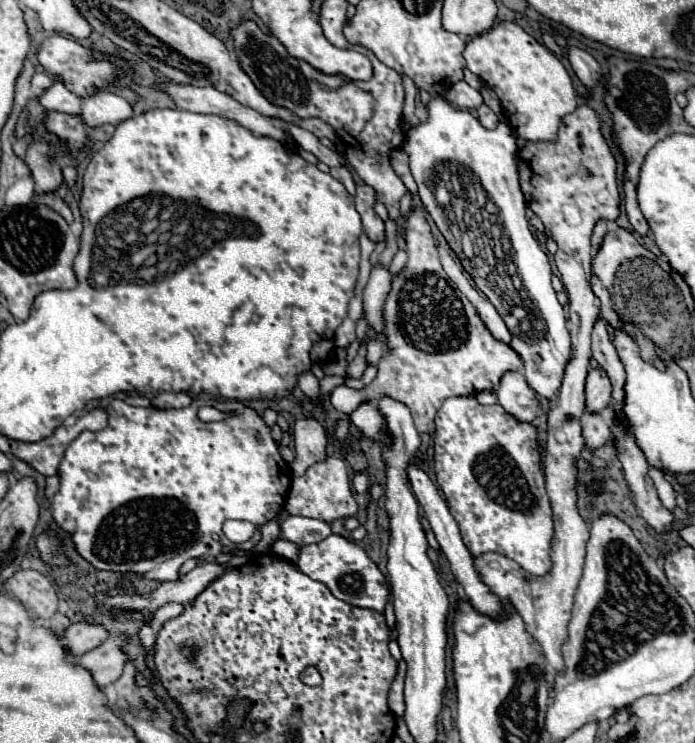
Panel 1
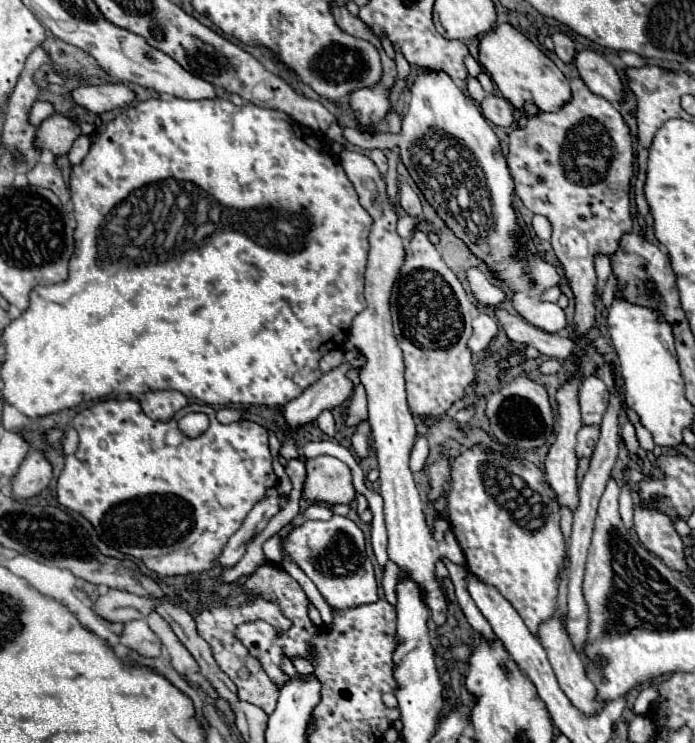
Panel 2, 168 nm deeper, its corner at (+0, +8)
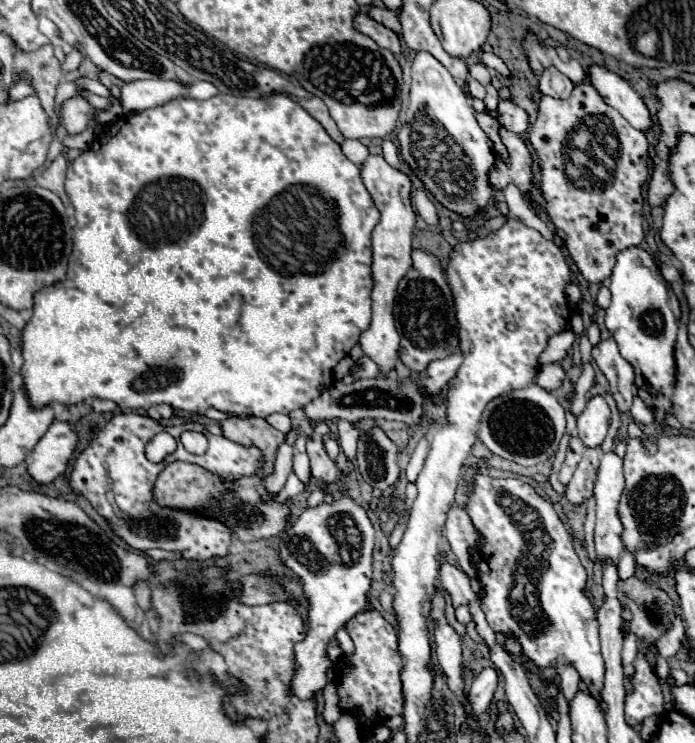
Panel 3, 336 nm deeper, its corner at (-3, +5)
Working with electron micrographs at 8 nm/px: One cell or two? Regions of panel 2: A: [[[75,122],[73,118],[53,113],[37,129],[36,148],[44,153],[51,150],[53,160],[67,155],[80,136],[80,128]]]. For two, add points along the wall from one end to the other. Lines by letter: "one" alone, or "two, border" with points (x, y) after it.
A: one

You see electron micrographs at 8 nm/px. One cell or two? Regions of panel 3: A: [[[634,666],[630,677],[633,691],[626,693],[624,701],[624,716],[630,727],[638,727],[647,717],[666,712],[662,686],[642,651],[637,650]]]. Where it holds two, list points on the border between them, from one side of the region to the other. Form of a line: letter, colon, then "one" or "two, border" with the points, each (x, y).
A: one

